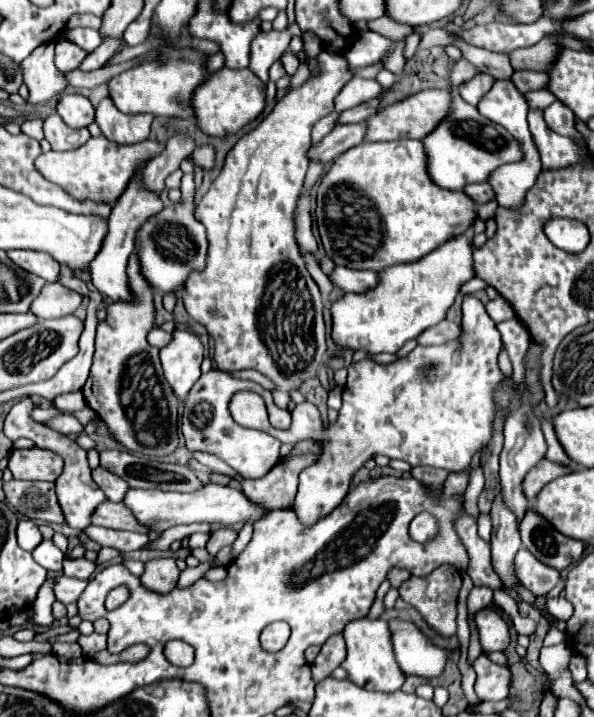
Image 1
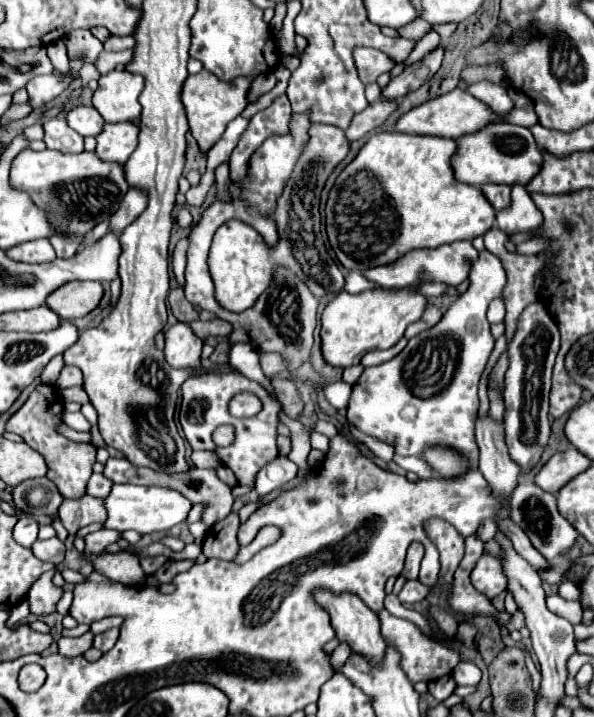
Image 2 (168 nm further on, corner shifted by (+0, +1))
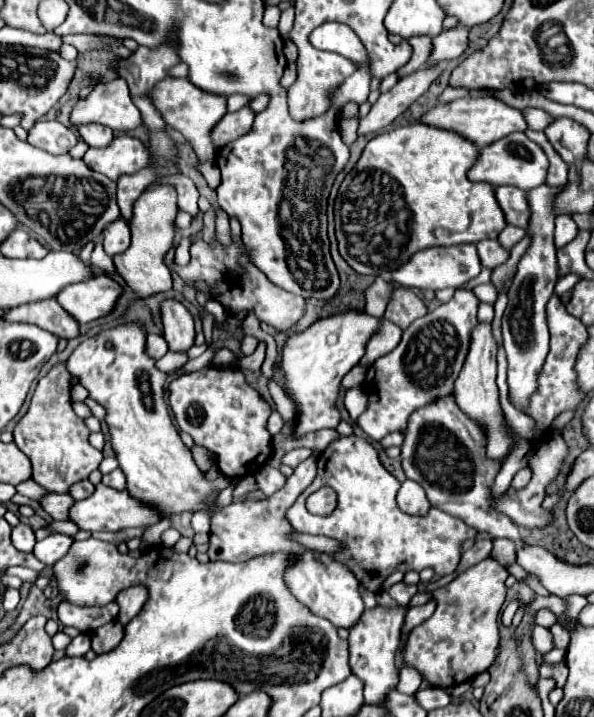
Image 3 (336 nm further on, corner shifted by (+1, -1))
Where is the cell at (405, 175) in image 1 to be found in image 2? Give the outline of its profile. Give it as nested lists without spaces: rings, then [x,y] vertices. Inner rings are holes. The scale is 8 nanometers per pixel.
[[[380,132],[374,134],[360,154],[338,176],[326,204],[326,232],[332,250],[346,270],[368,270],[396,262],[416,248],[438,248],[456,240],[484,236],[496,222],[496,210],[480,188],[462,184],[454,178],[452,156],[456,140],[422,134]]]

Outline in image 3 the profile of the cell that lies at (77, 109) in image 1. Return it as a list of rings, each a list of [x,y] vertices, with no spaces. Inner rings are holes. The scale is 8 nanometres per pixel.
[[[81,124],[77,126],[81,138],[89,144],[89,146],[107,146],[113,140],[113,130],[107,130],[107,126],[99,126],[99,124]]]

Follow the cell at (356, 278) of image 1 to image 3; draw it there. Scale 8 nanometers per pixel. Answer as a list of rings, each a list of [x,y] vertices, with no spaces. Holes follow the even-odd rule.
[[[449,246],[449,248],[431,248],[419,250],[413,254],[403,266],[391,272],[391,280],[403,288],[417,288],[417,290],[441,290],[441,288],[459,288],[467,284],[481,272],[481,262],[477,256],[475,246]]]

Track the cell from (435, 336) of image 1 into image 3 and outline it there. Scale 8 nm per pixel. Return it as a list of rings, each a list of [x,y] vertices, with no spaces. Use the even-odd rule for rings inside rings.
[[[397,288],[393,290],[393,298],[385,310],[385,318],[391,320],[393,324],[397,324],[401,330],[409,328],[413,320],[421,318],[427,314],[427,306],[423,304],[423,300],[419,296],[415,296],[411,290],[407,288]]]

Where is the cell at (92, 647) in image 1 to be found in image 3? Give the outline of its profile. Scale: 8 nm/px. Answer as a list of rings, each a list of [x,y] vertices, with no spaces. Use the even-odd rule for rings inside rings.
[[[119,620],[115,622],[109,622],[105,626],[101,626],[99,630],[95,630],[95,634],[91,636],[93,638],[93,650],[95,654],[103,654],[103,652],[109,652],[113,650],[121,638],[123,638],[123,624]]]

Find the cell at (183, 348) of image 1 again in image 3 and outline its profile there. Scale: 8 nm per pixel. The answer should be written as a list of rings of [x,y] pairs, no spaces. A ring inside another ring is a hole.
[[[165,300],[161,312],[163,312],[163,336],[169,344],[169,350],[187,354],[189,348],[195,344],[193,316],[177,300]]]

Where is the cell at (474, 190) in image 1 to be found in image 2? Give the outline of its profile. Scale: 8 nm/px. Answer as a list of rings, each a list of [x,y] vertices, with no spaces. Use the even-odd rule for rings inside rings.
[[[484,184],[482,186],[484,196],[494,206],[494,210],[504,210],[510,204],[510,186],[506,184]]]

